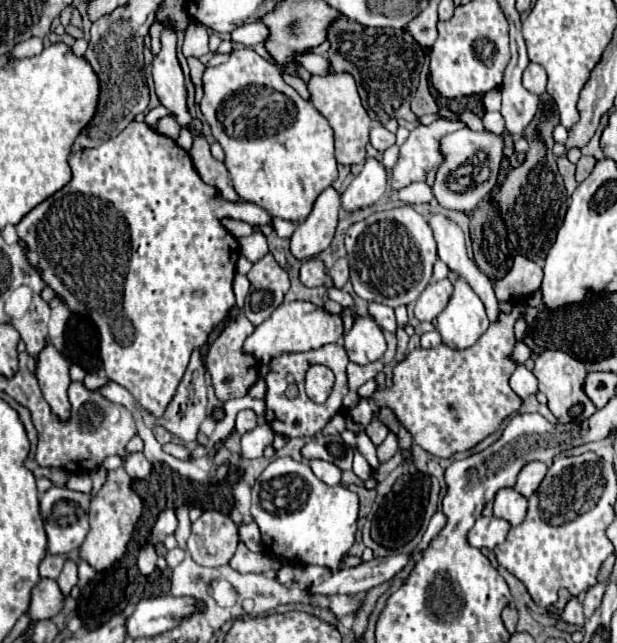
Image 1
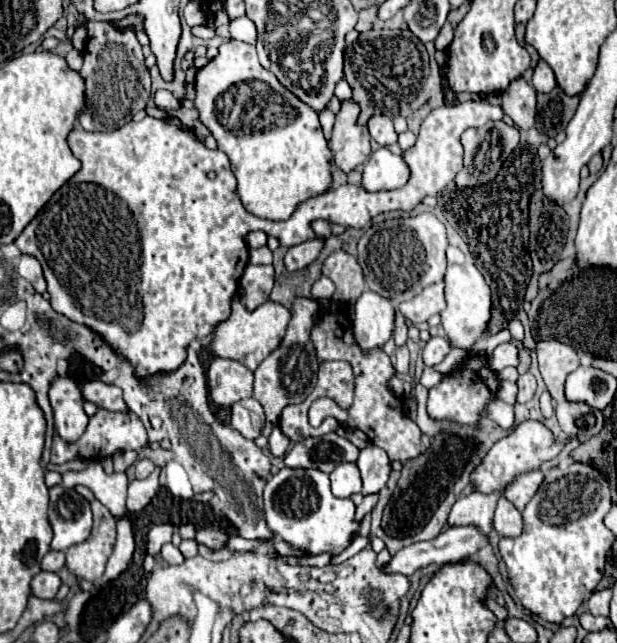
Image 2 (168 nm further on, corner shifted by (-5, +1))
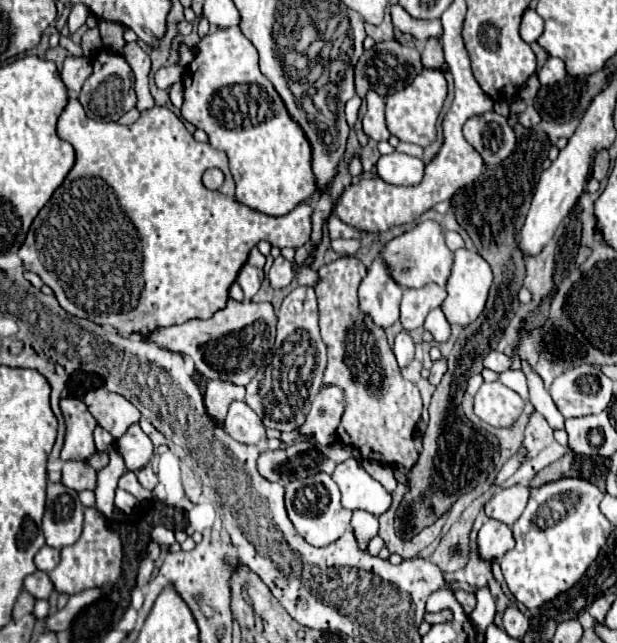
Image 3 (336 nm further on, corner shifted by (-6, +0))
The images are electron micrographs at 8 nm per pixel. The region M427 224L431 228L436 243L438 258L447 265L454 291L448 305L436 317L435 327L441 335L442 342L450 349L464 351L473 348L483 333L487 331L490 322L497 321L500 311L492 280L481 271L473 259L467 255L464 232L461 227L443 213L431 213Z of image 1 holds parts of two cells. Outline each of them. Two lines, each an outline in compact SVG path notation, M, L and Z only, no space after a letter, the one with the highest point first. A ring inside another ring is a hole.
M431 213L426 219L433 232L438 258L447 265L451 275L461 277L462 280L465 280L471 286L471 289L479 296L483 306L485 306L485 312L489 321L497 321L500 308L494 293L492 280L489 280L485 272L481 271L475 264L475 261L467 255L464 232L461 227L453 219L443 215L443 213Z
M450 275L449 278L454 286L453 295L436 317L435 328L444 345L456 351L464 351L473 348L487 331L490 321L485 306L471 286L459 276Z

